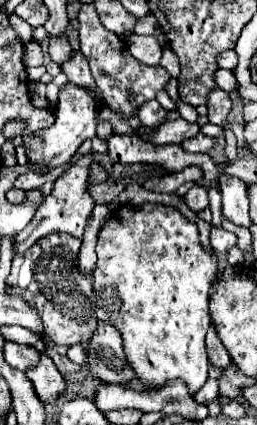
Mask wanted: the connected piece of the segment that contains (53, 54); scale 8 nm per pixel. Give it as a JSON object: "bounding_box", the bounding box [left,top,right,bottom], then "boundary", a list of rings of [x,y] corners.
{"bounding_box":[50,36,70,66],"boundary":[[[56,36],[56,38],[50,38],[50,58],[62,66],[68,58],[70,58],[70,44],[68,44],[68,38],[66,36]]]}

